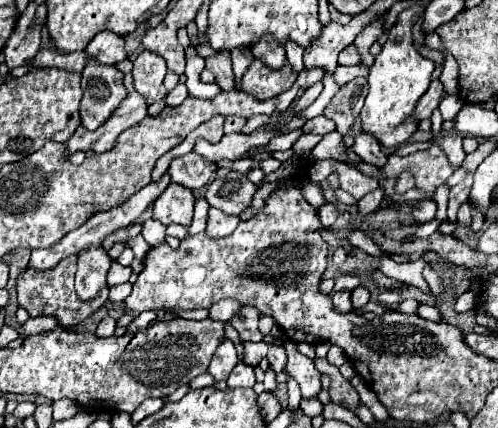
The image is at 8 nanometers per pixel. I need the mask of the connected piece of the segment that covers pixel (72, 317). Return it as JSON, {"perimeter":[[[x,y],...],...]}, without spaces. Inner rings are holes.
{"perimeter":[[[65,257],[49,271],[37,271],[37,269],[27,267],[17,277],[19,305],[27,309],[29,317],[39,317],[39,315],[55,317],[57,325],[63,329],[71,329],[83,323],[87,317],[91,317],[99,309],[99,303],[85,303],[77,297],[73,289],[73,275],[75,275],[75,257]]]}

